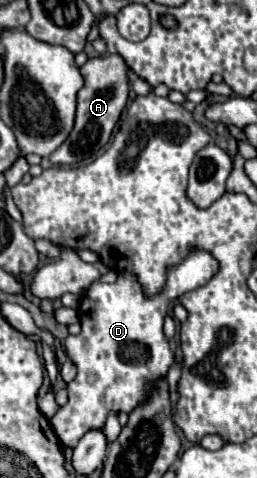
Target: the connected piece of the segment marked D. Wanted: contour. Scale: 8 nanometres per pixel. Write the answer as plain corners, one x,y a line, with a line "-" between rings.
194,252
182,264
168,272
166,290
156,298
144,298
140,284
128,272
118,274
114,284
94,282
80,298
82,332
68,336
68,358
78,368
76,378
68,384
68,402
50,418
50,424
62,444
76,448
80,438
90,430
102,430
110,412
132,412
138,404
148,402
150,388
166,378
174,364
174,352
162,332
164,310
170,300
206,284
218,270
208,252

